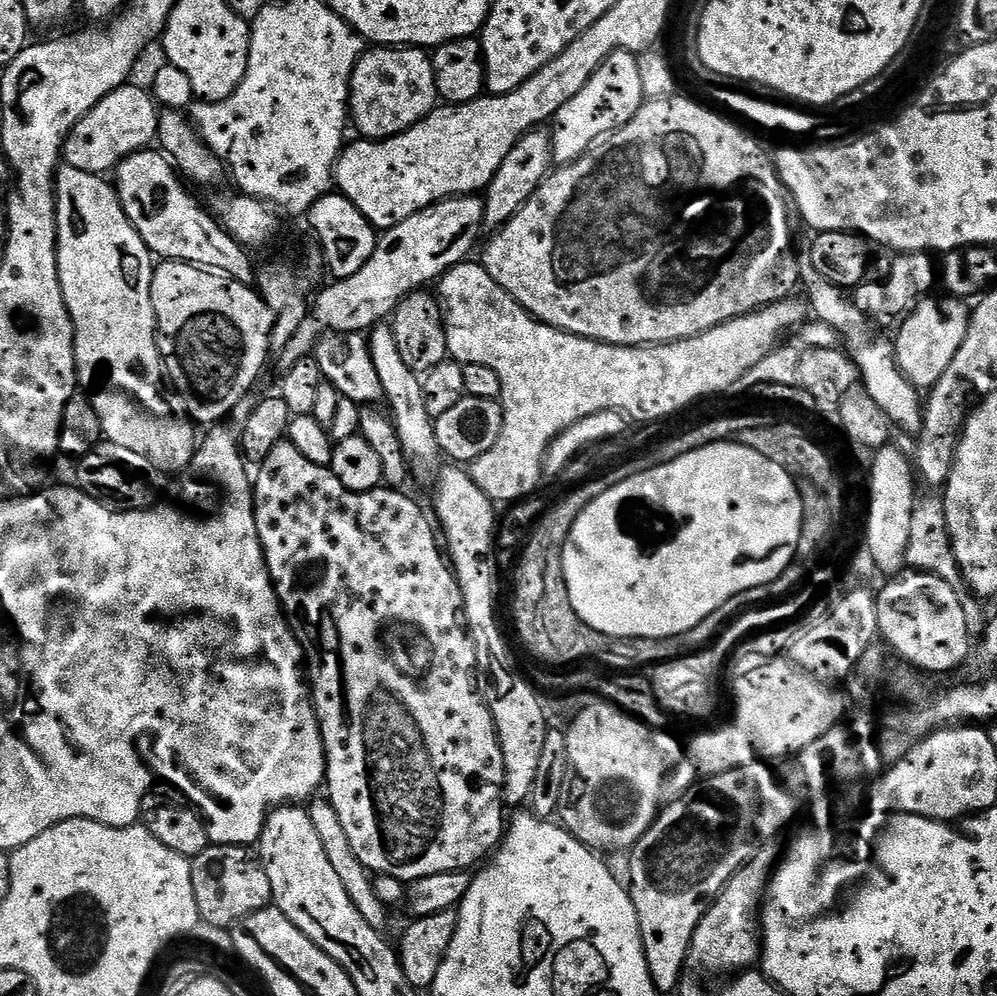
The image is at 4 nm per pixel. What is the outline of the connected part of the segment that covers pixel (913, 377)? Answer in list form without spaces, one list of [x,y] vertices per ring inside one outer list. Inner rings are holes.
[[[925,298],[903,317],[900,329],[894,335],[896,361],[902,374],[915,388],[927,390],[932,388],[946,374],[946,366],[958,354],[958,346],[966,338],[970,308],[965,301],[955,298],[932,300]]]

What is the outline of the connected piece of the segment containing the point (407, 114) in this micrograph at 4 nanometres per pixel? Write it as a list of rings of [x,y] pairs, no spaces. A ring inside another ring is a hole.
[[[376,46],[365,51],[356,61],[352,71],[352,81],[348,87],[348,107],[350,120],[361,137],[373,142],[387,140],[390,136],[399,136],[407,128],[413,128],[419,120],[427,118],[437,107],[438,97],[432,57],[425,49],[411,46]]]

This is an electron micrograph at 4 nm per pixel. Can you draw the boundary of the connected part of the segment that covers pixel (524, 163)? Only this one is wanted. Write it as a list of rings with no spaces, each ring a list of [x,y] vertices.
[[[547,127],[534,128],[522,138],[518,138],[510,154],[506,154],[502,166],[498,166],[498,174],[494,174],[494,178],[482,193],[484,228],[499,230],[508,224],[510,218],[514,218],[514,214],[518,214],[518,210],[522,210],[522,206],[530,202],[530,198],[536,193],[540,183],[550,174],[553,164],[552,134]]]

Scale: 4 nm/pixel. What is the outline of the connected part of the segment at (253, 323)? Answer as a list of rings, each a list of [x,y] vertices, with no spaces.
[[[166,260],[155,265],[152,301],[160,359],[175,395],[180,397],[197,425],[212,426],[228,418],[238,400],[257,387],[256,379],[264,363],[270,359],[271,330],[275,326],[270,306],[255,287],[238,282],[232,276],[200,268],[197,264],[184,264],[181,260]]]

